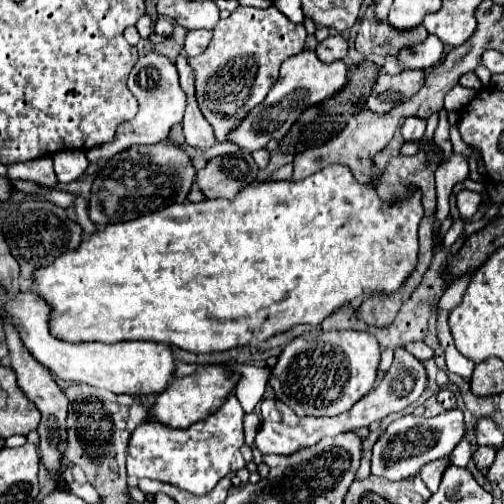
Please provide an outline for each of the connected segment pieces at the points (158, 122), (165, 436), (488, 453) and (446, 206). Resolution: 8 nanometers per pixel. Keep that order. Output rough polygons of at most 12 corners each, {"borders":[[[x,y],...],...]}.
{"borders":[[[148,53],[128,89],[140,111],[116,137],[88,149],[112,159],[134,145],[156,145],[182,123],[186,95],[174,63]],[[230,393],[216,413],[170,429],[142,423],[128,477],[194,495],[246,465],[244,411]],[[478,447],[474,453],[478,469],[488,469],[496,455],[494,447]],[[452,151],[438,165],[436,217],[450,211],[452,187],[468,179],[468,157]]]}

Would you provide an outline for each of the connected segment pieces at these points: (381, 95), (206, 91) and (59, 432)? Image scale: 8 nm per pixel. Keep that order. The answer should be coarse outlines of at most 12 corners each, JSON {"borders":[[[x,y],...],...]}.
{"borders":[[[424,71],[380,73],[366,107],[392,111],[424,85]],[[238,7],[188,59],[218,141],[264,101],[304,25]],[[4,325],[18,387],[42,415],[40,461],[54,489],[70,493],[66,465],[68,397],[46,367]]]}

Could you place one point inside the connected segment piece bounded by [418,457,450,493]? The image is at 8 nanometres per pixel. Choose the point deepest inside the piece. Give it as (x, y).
(431, 474)

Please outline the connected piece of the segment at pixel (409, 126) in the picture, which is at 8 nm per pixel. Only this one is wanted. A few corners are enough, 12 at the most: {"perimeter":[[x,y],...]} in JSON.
{"perimeter":[[408,117],[402,125],[404,141],[418,143],[426,121]]}

